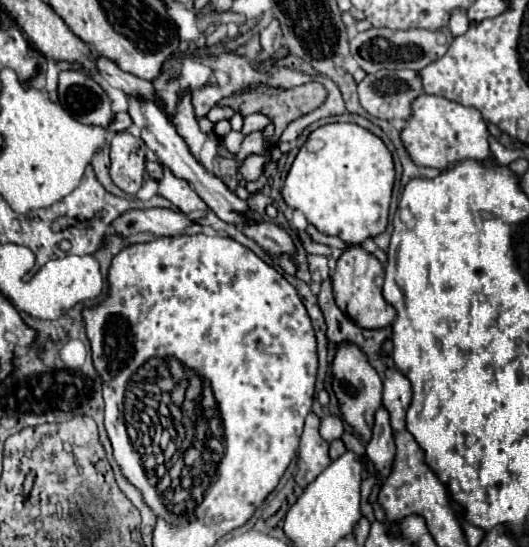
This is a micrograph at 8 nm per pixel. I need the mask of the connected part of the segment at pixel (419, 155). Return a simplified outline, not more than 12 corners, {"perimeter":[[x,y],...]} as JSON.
{"perimeter":[[421,94],[401,140],[417,166],[491,154],[481,112]]}

